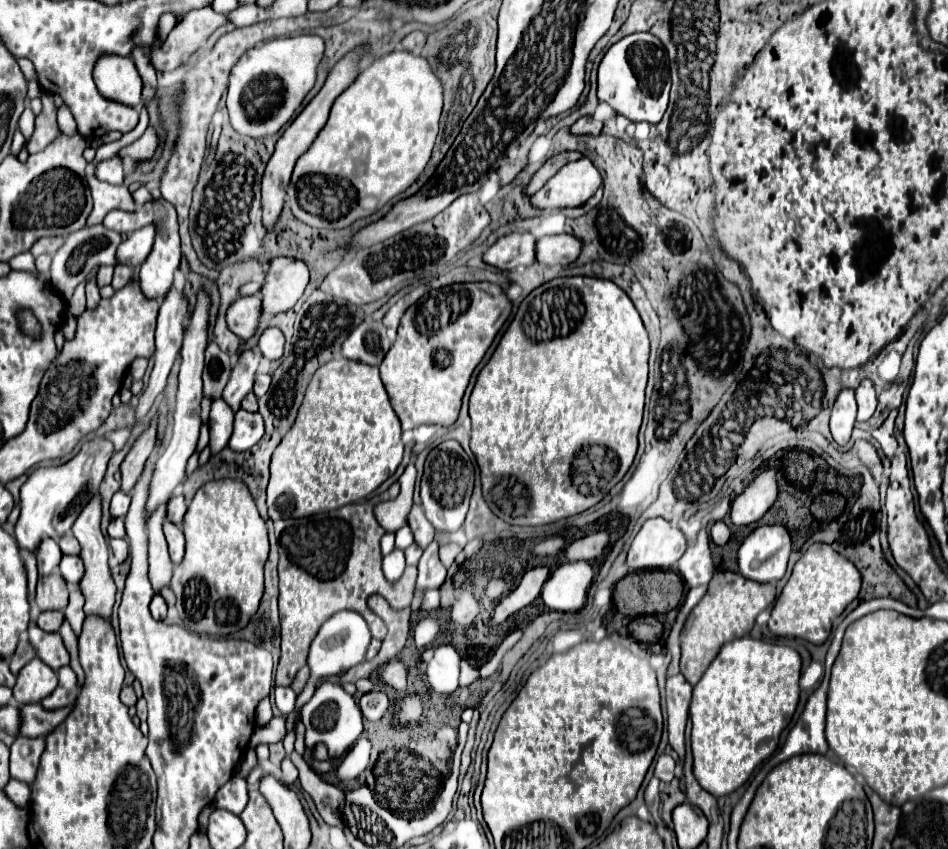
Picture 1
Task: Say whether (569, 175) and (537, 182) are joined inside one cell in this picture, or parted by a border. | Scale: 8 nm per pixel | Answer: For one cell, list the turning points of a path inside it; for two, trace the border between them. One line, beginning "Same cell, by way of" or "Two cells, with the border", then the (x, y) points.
Two cells, with the border (530, 196), (541, 190), (552, 176), (555, 176), (565, 165), (568, 165), (568, 162), (580, 160), (583, 157)

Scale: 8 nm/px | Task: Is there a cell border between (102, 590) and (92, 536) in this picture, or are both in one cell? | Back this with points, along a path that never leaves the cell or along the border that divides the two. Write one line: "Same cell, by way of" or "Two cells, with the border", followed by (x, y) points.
Same cell, by way of (98, 563)

